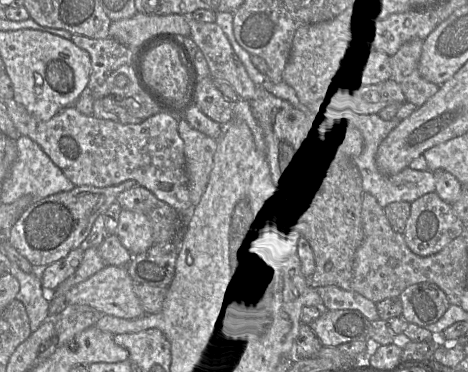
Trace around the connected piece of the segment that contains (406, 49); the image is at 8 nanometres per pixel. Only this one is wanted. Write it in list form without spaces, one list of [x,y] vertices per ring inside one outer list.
[[[414,39],[404,43],[389,58],[389,79],[394,81],[401,89],[405,101],[417,107],[422,106],[439,90],[439,85],[426,81],[419,73],[418,66],[422,53],[423,40]]]

